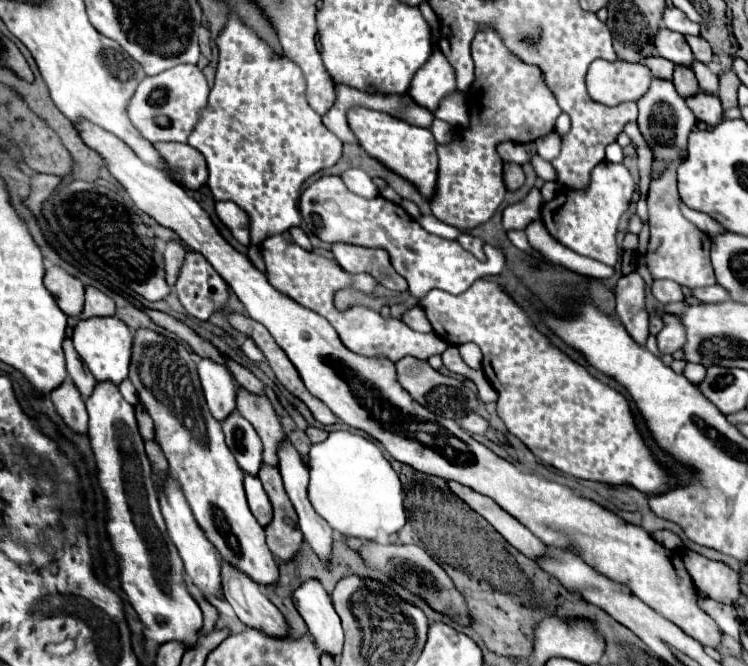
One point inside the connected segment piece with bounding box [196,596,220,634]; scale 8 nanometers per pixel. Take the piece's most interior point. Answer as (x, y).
(211, 614)

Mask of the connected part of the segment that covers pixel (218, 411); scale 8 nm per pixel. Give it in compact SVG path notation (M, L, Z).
M198 358L196 366L198 366L202 390L206 394L206 402L208 402L212 416L216 420L224 420L236 408L234 376L224 364L218 364L210 358Z

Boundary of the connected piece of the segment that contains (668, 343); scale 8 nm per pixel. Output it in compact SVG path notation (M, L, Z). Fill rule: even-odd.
M664 314L664 328L660 330L658 348L662 354L674 354L682 344L686 344L686 328L682 328L682 320L678 320L678 314Z

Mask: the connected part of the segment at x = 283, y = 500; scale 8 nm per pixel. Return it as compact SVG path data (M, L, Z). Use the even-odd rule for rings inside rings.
M262 462L258 478L262 480L264 490L274 508L272 522L264 528L268 548L278 560L290 560L300 550L300 544L304 540L304 536L296 524L298 516L294 512L294 506L290 504L290 498L286 496L282 476L276 466Z

